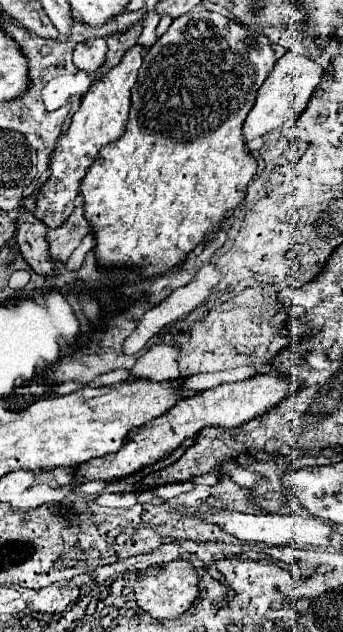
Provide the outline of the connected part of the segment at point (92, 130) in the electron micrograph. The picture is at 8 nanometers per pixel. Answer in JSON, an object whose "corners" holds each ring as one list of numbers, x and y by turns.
{"corners":[[136,43,122,55,122,61,118,65,110,67,106,75,98,77,90,85,90,89,82,97,78,111,72,117,70,129,56,141,56,149,50,155,52,173,38,193,36,211,34,211,34,215,48,227,62,225,64,219,74,211,74,199,78,195,78,187,82,177,86,175,86,169,90,167,90,163,106,143,118,139,124,133,128,121,128,109,130,109,130,89,136,83,136,75,142,67,142,59,146,57,148,49,150,47]]}

